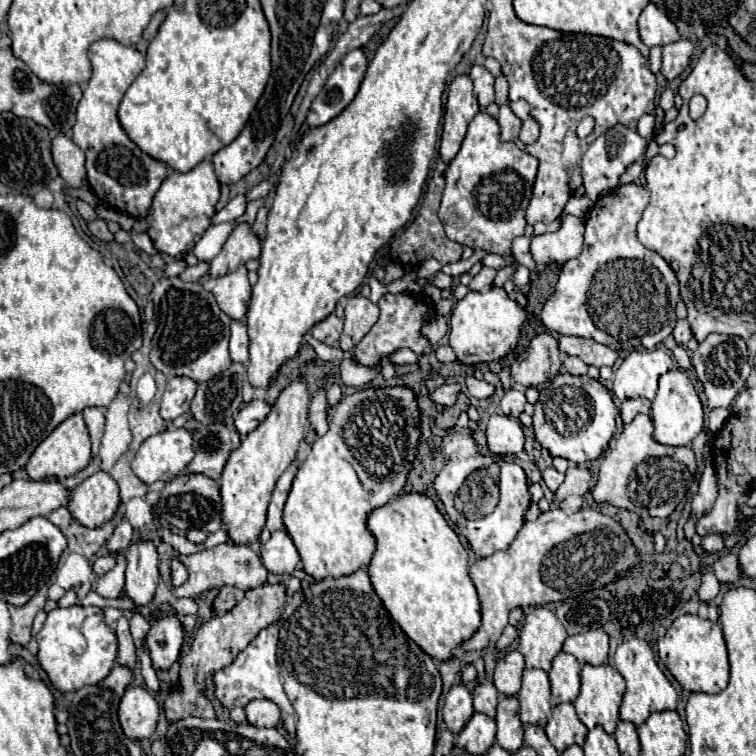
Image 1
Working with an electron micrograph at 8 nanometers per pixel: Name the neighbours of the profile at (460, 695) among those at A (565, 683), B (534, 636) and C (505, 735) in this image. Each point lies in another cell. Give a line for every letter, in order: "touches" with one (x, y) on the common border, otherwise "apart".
A: apart
B: apart
C: apart

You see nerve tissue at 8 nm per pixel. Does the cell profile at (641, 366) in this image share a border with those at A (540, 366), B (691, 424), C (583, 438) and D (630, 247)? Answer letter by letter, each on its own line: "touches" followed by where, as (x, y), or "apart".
A: apart
B: touches (658, 379)
C: touches (612, 393)
D: touches (640, 348)

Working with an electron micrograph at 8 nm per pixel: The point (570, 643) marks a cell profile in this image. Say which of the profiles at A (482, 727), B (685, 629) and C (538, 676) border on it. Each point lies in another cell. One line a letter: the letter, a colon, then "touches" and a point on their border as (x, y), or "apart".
A: apart
B: apart
C: apart

